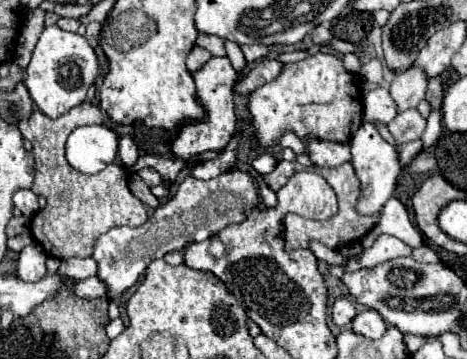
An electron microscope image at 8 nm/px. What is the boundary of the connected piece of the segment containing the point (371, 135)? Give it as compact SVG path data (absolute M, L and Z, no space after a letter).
M367 121L361 125L361 129L355 133L353 141L351 141L351 163L357 171L357 177L361 181L361 201L357 203L357 211L363 215L373 215L377 211L383 209L383 205L387 203L387 199L393 195L395 191L395 183L397 183L397 175L401 171L401 161L399 161L399 151L395 145L387 143L379 131L375 129L375 125L369 125Z

